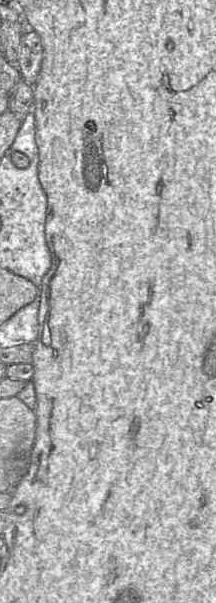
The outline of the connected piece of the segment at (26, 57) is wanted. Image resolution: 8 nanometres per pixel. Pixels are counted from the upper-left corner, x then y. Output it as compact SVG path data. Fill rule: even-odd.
M34 30L26 31L20 43L20 55L17 62L22 78L34 85L38 79L43 60L41 37Z

